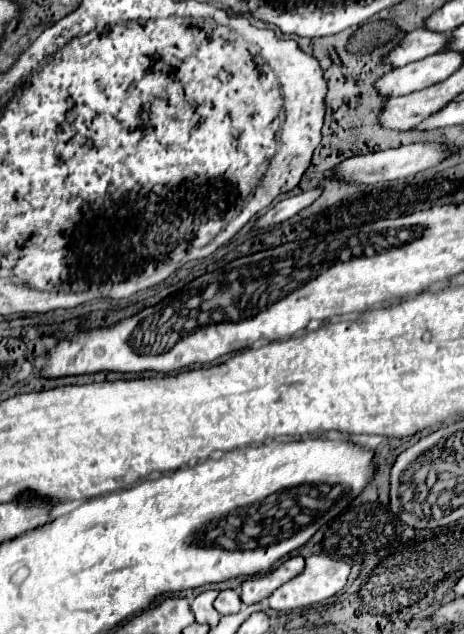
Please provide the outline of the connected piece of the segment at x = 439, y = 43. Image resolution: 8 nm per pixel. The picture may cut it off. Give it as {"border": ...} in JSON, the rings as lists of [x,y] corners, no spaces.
{"border":[[[426,28],[412,30],[382,58],[382,64],[392,68],[406,66],[408,62],[416,62],[420,58],[440,52],[446,46],[446,42],[448,42],[446,34],[430,32]]]}

